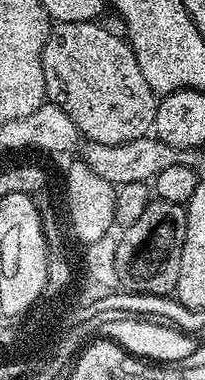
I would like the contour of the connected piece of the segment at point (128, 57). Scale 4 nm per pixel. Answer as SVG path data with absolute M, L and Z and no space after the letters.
M87 22L73 24L55 23L50 30L50 37L42 47L42 65L44 66L44 86L49 103L60 106L68 118L78 128L86 140L95 140L105 144L123 144L132 142L141 136L151 135L158 109L159 97L148 86L144 73L140 70L140 62L136 62L136 54L129 43L121 35L101 28L101 23Z

